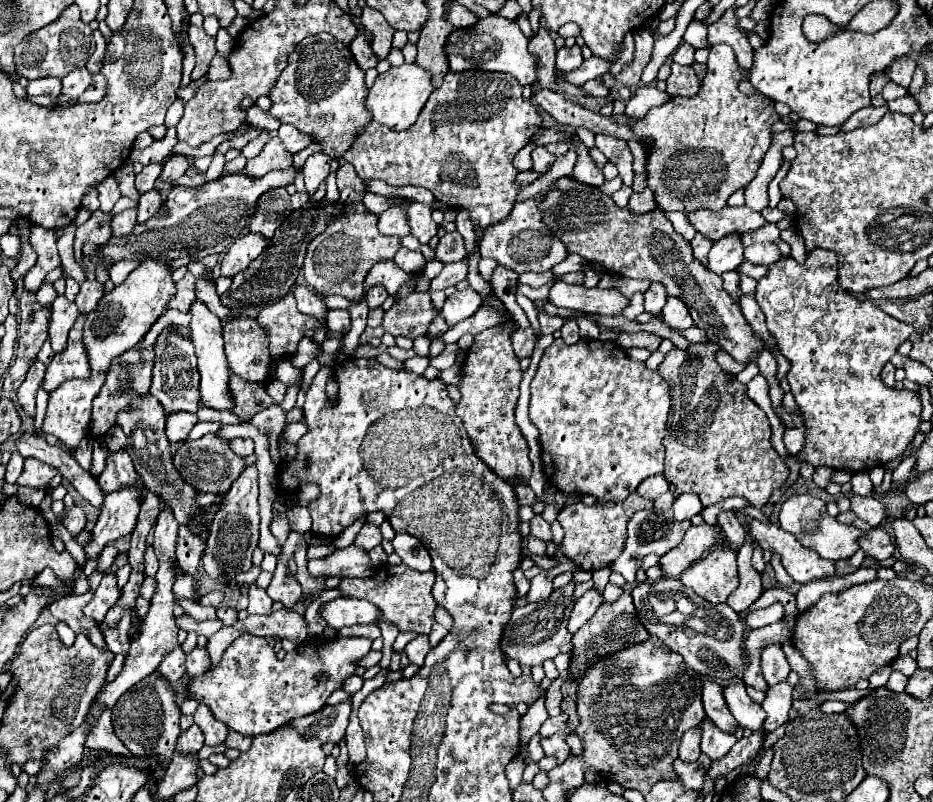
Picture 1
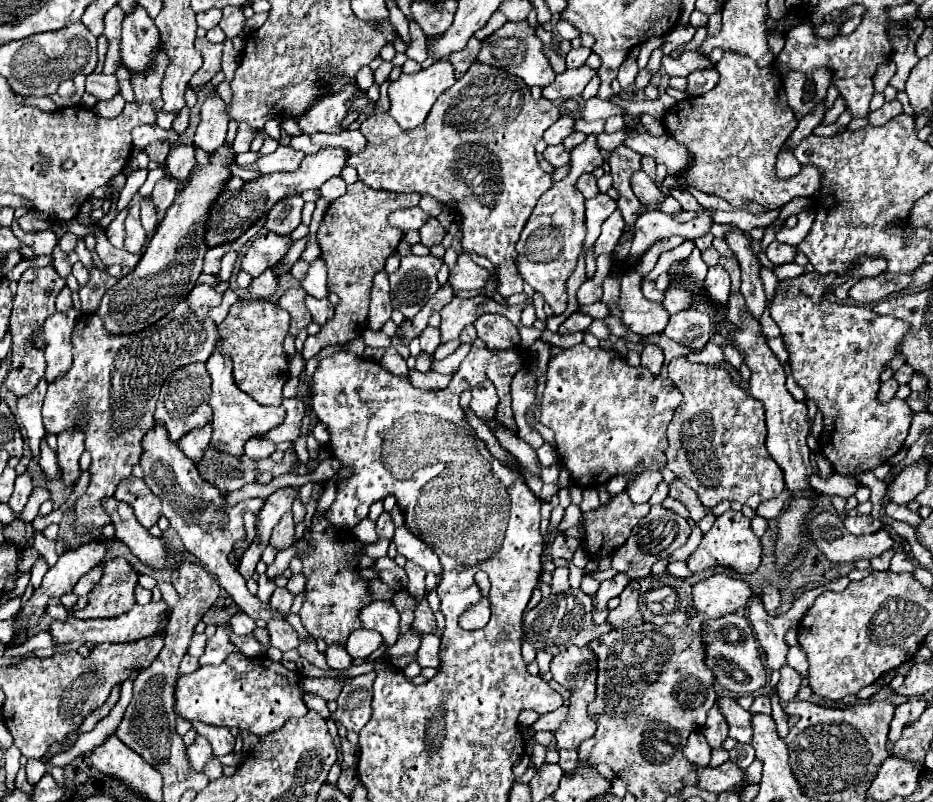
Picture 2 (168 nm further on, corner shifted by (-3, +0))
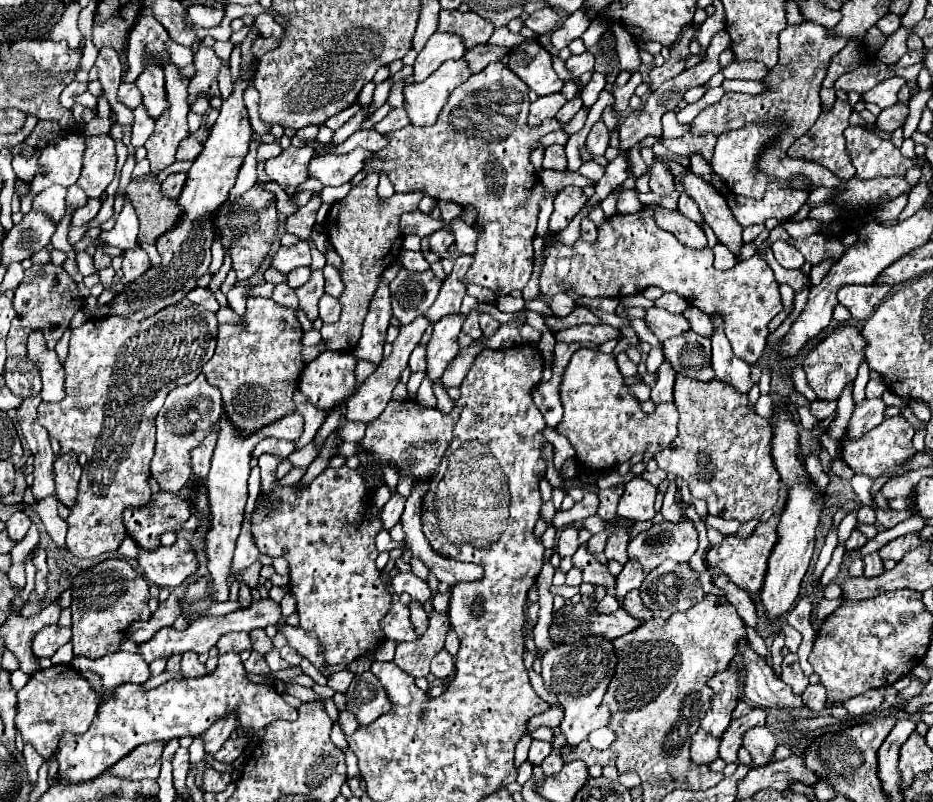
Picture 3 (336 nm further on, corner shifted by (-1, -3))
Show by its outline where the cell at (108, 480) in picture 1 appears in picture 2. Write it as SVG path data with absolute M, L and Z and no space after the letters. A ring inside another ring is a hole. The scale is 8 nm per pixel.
M130 476L120 482L116 490L116 500L126 502L132 506L138 522L144 528L152 528L160 514L160 498L146 486L144 480L138 480L136 476Z

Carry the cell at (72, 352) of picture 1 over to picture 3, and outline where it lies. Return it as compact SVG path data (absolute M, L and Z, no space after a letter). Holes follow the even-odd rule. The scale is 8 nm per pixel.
M182 299L182 303L170 305L158 315L130 323L118 317L88 319L82 327L72 329L70 351L64 361L66 369L66 397L60 403L40 403L38 423L48 429L50 437L56 437L62 453L86 453L88 463L84 467L76 503L70 509L66 547L76 557L98 557L108 551L116 551L126 537L122 523L122 511L126 507L146 505L150 497L148 477L150 459L154 455L154 419L164 405L166 395L176 385L186 385L196 379L204 363L214 355L218 321L212 311Z

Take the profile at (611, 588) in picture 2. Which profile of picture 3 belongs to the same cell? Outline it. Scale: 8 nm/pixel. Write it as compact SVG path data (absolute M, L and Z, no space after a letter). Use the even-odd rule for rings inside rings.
M626 563L620 575L616 577L616 597L622 599L628 591L638 589L644 577L646 573L642 571L642 567L638 567L638 563Z

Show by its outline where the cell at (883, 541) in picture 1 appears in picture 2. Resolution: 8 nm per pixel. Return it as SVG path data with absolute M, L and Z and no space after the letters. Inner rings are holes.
M888 550L888 552L884 552L882 556L872 558L872 560L870 560L872 570L888 570L888 566L890 566L890 558L892 558L892 556L894 556L894 550Z

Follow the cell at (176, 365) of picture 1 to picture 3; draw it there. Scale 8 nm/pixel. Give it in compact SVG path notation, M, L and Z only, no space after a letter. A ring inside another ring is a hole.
M200 373L192 383L172 389L164 407L156 417L156 453L150 463L152 477L160 483L160 489L178 493L190 479L190 451L202 443L210 431L218 431L218 417L222 411L222 397L218 387L210 385L206 375Z

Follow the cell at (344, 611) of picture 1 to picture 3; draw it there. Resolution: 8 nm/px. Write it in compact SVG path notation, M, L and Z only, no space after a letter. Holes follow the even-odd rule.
M396 601L388 615L380 621L380 627L384 631L384 637L388 639L394 639L394 641L416 641L416 633L414 633L414 627L410 623L410 613L408 613L408 607L402 605L400 601Z

